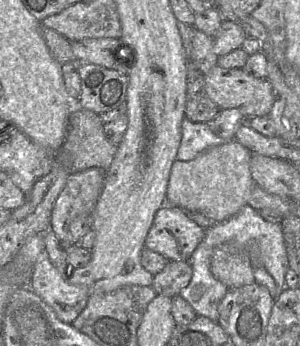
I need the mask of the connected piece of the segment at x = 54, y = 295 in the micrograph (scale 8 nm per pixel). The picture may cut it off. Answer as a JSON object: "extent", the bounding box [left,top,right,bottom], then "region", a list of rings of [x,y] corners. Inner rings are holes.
{"extent":[30,252,90,324],"region":[[[46,252],[37,259],[30,288],[56,313],[59,320],[72,324],[87,305],[90,290],[71,284],[53,265]]]}

